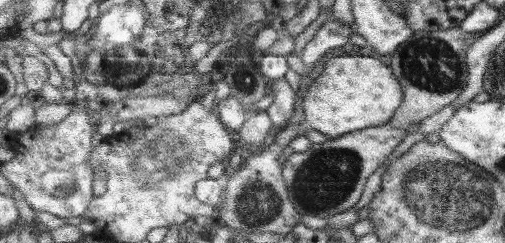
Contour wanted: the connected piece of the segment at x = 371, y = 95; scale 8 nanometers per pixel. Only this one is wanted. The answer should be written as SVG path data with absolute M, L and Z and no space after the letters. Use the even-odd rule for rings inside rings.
M345 55L333 58L327 71L313 82L305 98L306 121L332 138L387 125L403 105L405 92L393 69L373 56Z

